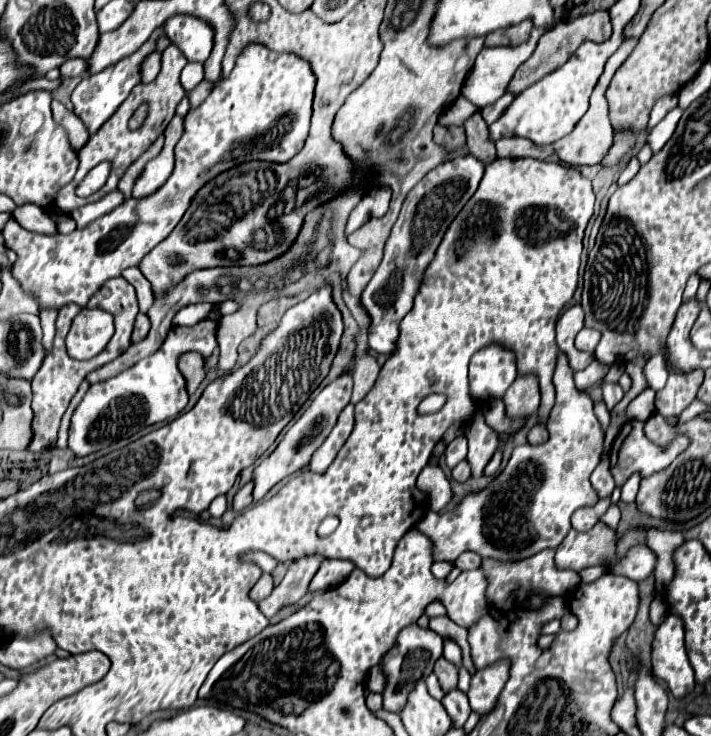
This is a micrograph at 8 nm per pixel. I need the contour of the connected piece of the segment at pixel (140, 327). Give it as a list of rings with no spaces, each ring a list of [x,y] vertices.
[[[137,314],[131,340],[133,340],[133,342],[141,342],[141,340],[147,336],[147,332],[149,332],[149,318],[147,318],[145,314]]]

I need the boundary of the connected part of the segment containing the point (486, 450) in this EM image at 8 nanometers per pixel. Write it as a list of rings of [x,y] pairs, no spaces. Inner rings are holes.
[[[477,414],[465,428],[465,436],[469,438],[471,478],[481,478],[487,462],[491,460],[491,456],[499,446],[497,432],[485,424],[483,414]]]

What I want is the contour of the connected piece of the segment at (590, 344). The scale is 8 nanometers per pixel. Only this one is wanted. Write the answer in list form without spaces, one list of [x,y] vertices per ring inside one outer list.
[[[583,328],[577,338],[575,338],[575,346],[579,350],[587,350],[587,352],[593,352],[599,344],[599,330],[593,330],[593,328]]]

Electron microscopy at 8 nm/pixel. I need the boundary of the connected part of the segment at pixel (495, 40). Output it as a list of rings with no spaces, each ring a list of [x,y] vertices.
[[[526,19],[518,25],[509,27],[507,29],[499,29],[485,38],[485,47],[496,46],[517,46],[525,42],[533,28],[531,19]]]

